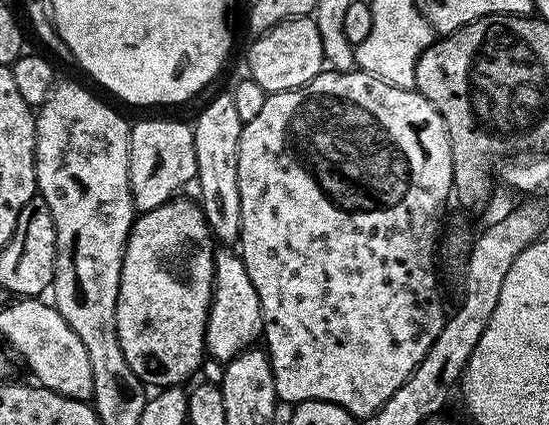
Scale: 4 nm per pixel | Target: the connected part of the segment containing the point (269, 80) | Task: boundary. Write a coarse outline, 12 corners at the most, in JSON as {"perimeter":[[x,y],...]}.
{"perimeter":[[312,16],[252,38],[248,80],[266,95],[326,68]]}

